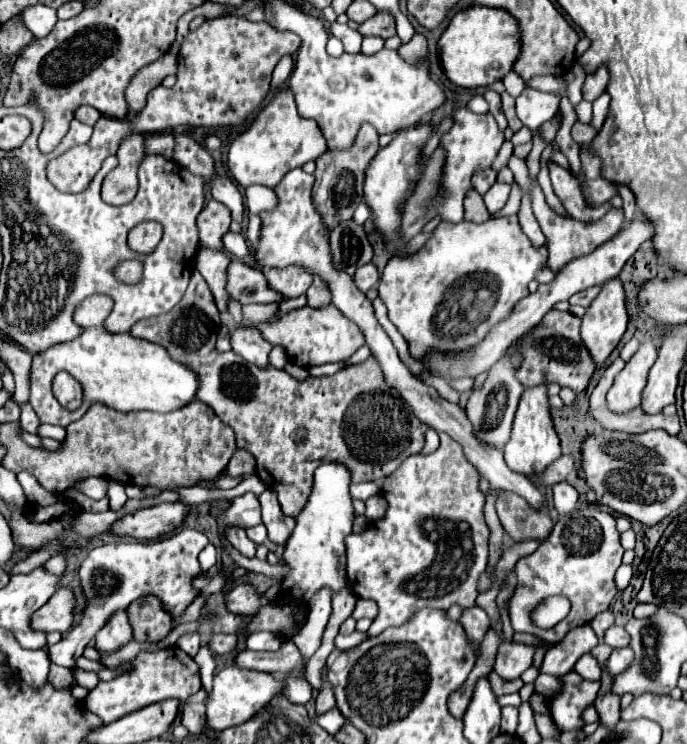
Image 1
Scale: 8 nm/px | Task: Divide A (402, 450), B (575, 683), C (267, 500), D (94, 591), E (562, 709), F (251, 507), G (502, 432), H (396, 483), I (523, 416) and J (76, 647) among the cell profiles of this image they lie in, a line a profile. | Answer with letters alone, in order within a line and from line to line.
A
B E
C
D J
F
G
H
I

